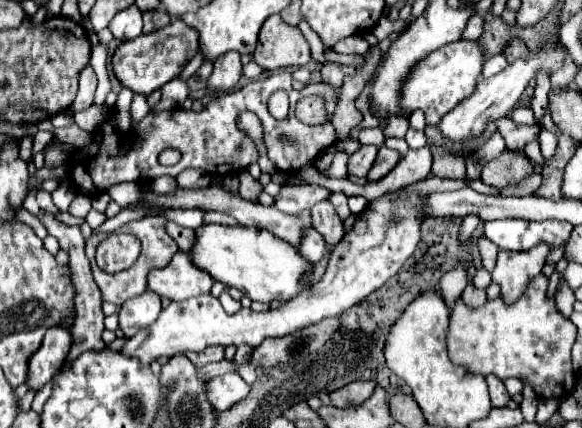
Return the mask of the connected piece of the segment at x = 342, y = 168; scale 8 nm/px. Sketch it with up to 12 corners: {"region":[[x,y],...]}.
{"region":[[337,153],[327,171],[319,171],[323,177],[345,179],[347,155]]}

